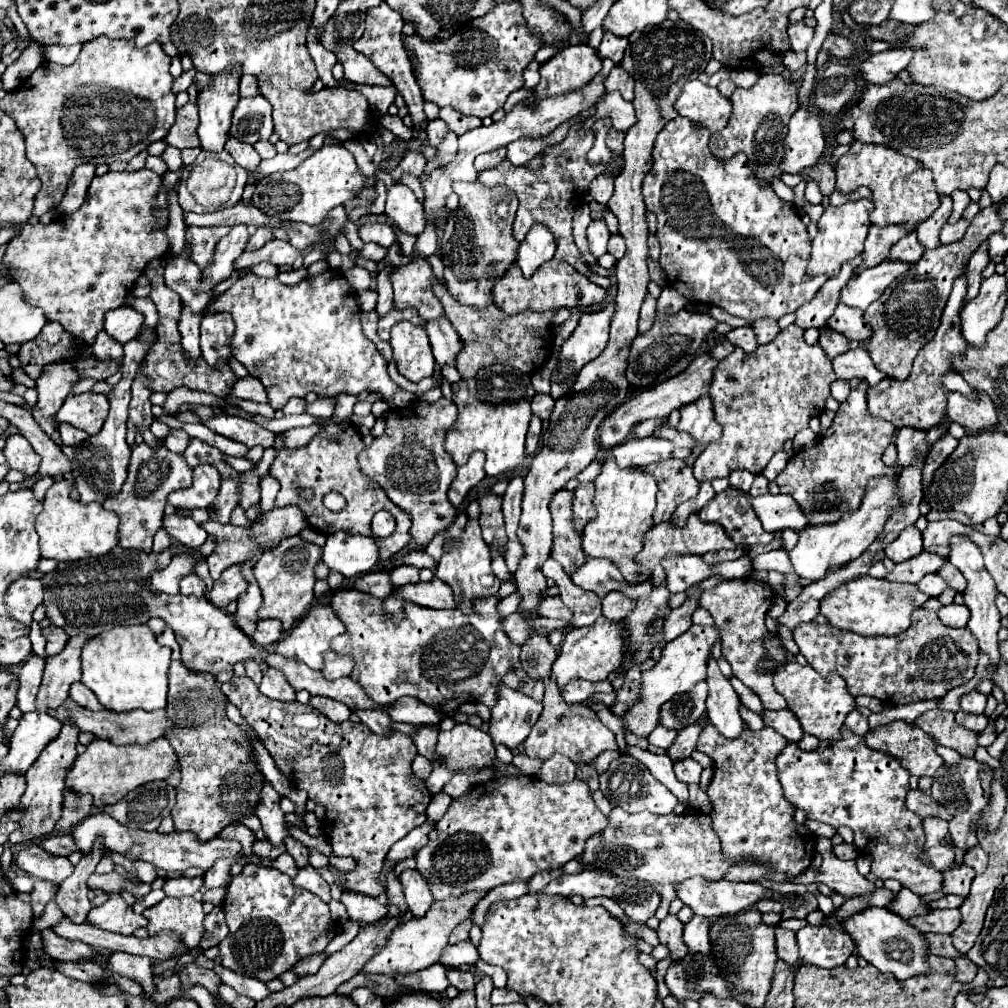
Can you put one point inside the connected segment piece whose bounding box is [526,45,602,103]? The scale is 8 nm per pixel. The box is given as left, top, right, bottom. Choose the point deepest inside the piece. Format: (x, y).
(569, 70)

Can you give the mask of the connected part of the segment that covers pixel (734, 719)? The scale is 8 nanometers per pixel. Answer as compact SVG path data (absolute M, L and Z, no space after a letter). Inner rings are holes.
M712 655L708 657L706 683L708 683L706 717L710 719L712 725L716 725L716 729L724 737L734 739L736 735L740 735L740 731L746 729L746 723L740 719L740 713L738 713L740 699L734 687L730 685L730 681L720 673L716 659Z

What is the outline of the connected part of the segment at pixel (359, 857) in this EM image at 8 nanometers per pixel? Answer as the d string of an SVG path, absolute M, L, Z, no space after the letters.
M234 675L220 689L228 697L228 701L240 709L248 725L258 733L262 745L270 751L280 773L294 787L306 789L310 801L326 809L326 829L328 829L326 837L334 853L340 857L356 859L354 871L348 871L348 873L338 871L340 881L336 881L336 885L340 889L360 891L370 897L378 897L380 893L384 893L380 873L382 873L384 859L390 847L398 839L402 839L406 833L410 833L414 827L426 821L426 807L432 799L424 781L416 779L412 773L410 765L412 765L412 759L418 755L412 739L406 733L372 735L372 731L368 731L368 727L364 727L362 723L352 725L350 721L346 721L342 725L336 725L326 715L320 715L316 709L308 705L300 705L298 701L280 703L280 701L268 699L258 691L258 687L254 687L254 683L246 675L242 677Z

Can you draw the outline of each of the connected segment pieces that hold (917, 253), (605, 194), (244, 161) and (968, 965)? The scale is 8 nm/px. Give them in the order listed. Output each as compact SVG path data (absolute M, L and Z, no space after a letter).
M910 233L906 239L900 239L892 251L890 251L890 259L900 259L900 261L908 261L908 263L916 263L920 261L924 253L924 247L920 245L916 233Z
M600 175L600 177L596 177L592 183L590 183L590 187L588 187L588 199L592 199L592 201L598 201L598 203L602 203L602 205L606 205L608 203L608 199L612 197L612 193L614 193L614 179L610 177L610 175Z
M228 139L226 141L226 147L224 147L232 157L234 161L246 169L246 171L254 171L258 165L260 165L260 155L256 153L256 149L252 145L246 145L246 143L240 143L238 139Z
M956 957L954 963L956 963L956 969L958 969L956 979L960 983L970 983L976 977L976 965L972 961L968 961L966 957Z

